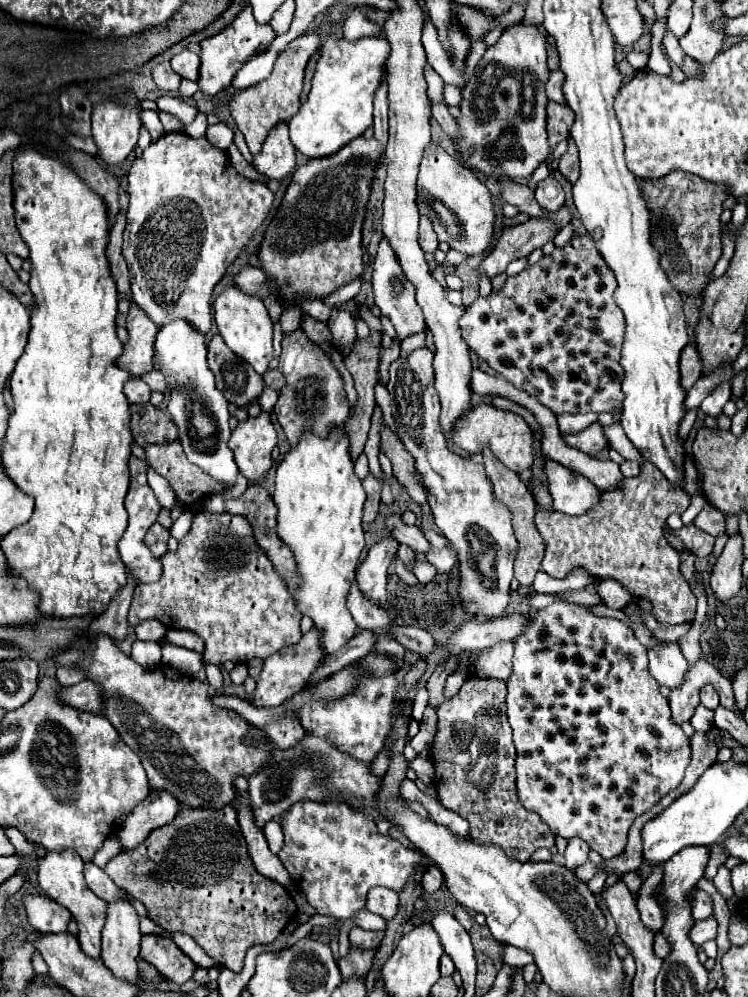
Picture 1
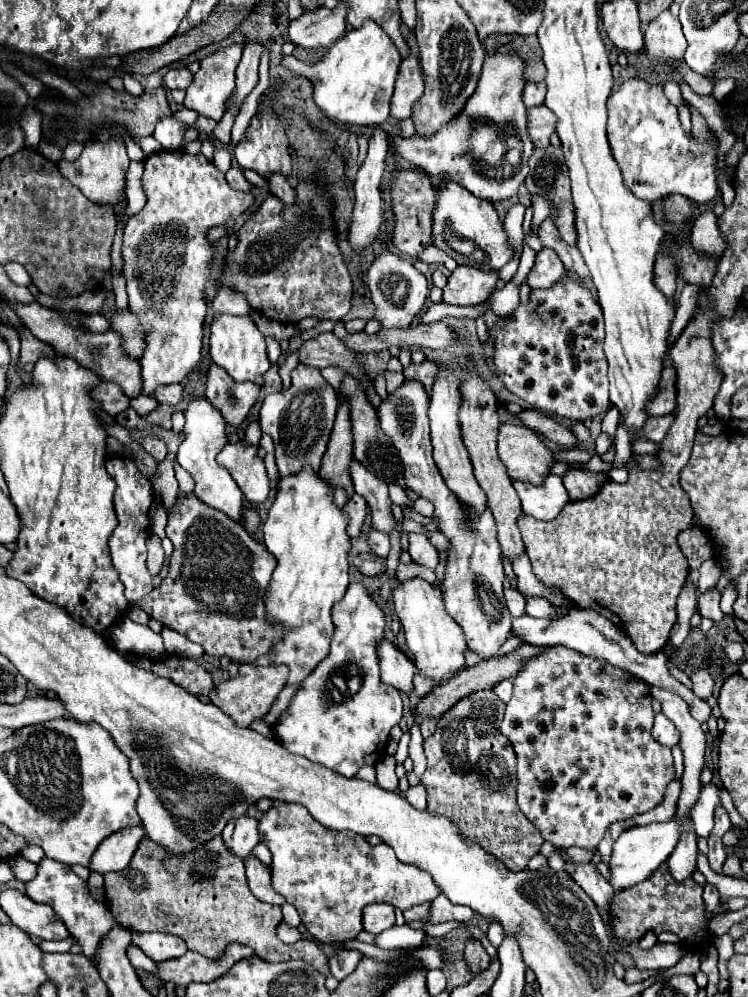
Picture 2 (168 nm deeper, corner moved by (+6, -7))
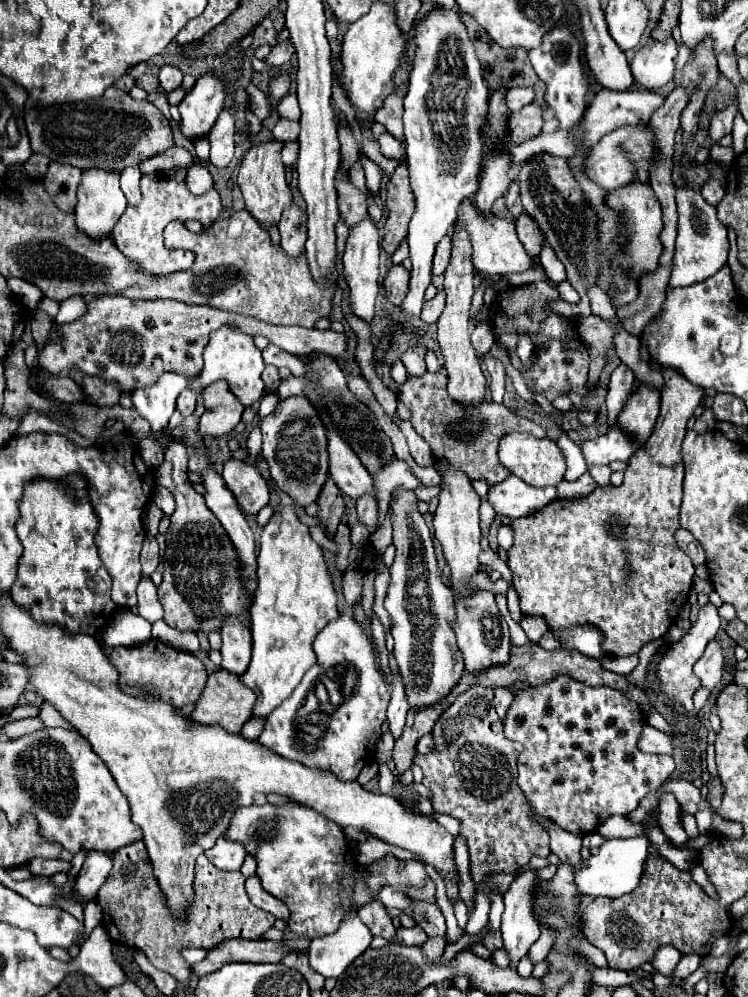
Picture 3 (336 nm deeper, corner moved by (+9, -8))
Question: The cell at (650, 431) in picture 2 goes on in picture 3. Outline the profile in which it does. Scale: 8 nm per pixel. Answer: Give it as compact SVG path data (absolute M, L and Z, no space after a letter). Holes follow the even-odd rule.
M611 426L611 430L599 438L581 442L581 454L587 462L587 472L595 464L609 464L613 460L627 462L637 450L639 446L633 444L633 440L629 440L629 436L625 436L625 432L615 426Z

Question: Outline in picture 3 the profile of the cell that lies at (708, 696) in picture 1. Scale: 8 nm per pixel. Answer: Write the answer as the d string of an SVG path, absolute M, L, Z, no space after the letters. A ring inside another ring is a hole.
M713 638L713 640L707 644L701 660L699 660L699 662L695 664L695 668L693 668L693 672L701 678L701 684L703 684L705 688L711 690L711 688L715 688L717 682L721 680L723 660L725 660L725 658L723 658L723 650L721 650L721 646L719 646L719 640Z

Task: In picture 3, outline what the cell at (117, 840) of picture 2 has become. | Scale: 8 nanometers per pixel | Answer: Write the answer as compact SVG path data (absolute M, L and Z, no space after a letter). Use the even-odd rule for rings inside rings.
M89 852L83 868L77 874L77 880L73 882L73 890L77 892L77 896L81 896L85 902L95 900L97 890L105 882L109 870L111 860L107 852Z

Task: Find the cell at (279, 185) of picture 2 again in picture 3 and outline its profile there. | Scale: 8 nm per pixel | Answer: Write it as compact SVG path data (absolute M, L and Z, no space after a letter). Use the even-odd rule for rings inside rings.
M291 204L279 222L279 234L281 234L281 248L285 256L297 258L303 254L305 244L305 212L299 210L295 204Z

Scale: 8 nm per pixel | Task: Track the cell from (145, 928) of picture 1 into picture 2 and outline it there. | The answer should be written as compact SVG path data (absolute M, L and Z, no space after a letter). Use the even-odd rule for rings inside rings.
M44 857L38 863L36 877L26 883L26 895L36 903L46 903L54 907L56 915L66 923L70 935L80 943L82 955L86 957L94 955L100 939L116 925L116 917L110 913L110 909L104 903L98 903L96 899L90 897L86 883L68 865L56 863L54 859Z

